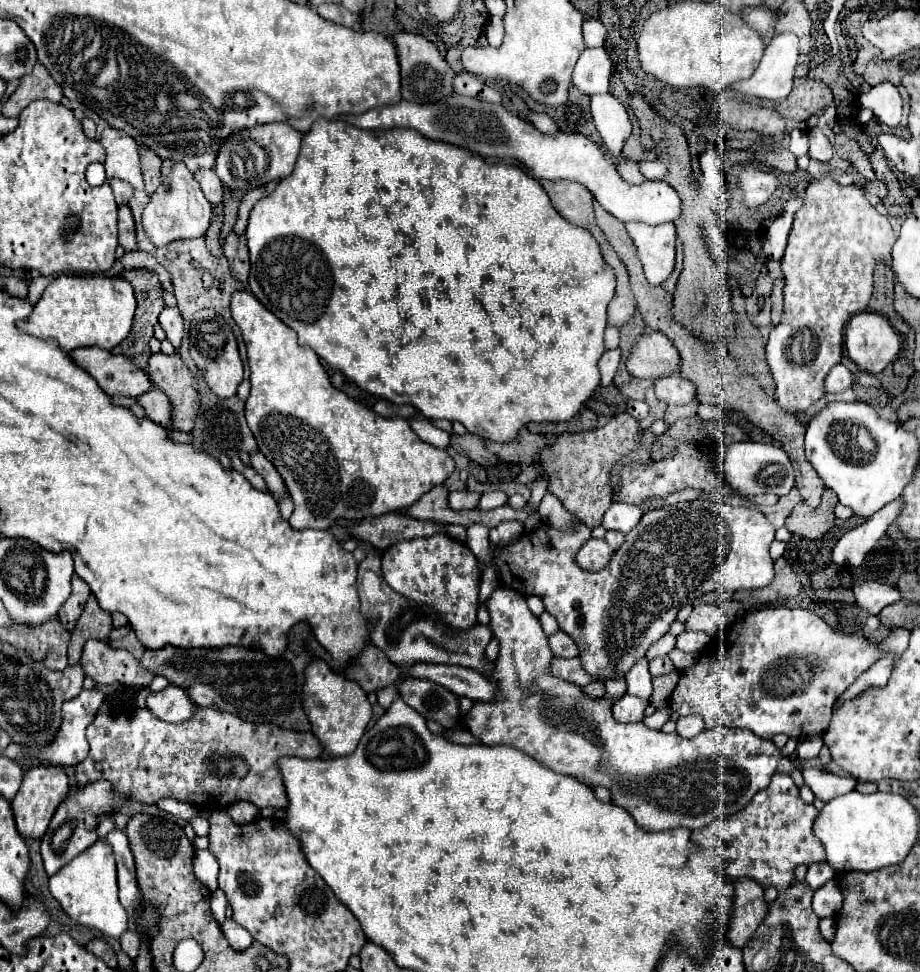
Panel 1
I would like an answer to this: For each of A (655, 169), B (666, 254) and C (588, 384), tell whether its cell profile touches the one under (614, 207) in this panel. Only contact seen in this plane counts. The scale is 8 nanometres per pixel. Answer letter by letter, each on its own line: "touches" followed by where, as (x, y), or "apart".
A: touches (655, 179)
B: touches (648, 223)
C: touches (416, 132)

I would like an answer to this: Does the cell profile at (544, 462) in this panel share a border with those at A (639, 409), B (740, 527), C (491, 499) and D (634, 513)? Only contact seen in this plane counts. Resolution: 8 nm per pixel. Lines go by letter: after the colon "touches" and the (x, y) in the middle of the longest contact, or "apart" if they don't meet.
A: touches (632, 415)
B: touches (586, 525)
C: apart
D: touches (605, 512)

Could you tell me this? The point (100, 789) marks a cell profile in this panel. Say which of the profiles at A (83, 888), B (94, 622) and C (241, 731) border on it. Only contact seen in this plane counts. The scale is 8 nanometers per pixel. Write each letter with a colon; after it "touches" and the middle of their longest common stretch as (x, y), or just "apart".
A: touches (74, 857)
B: apart
C: touches (109, 783)

